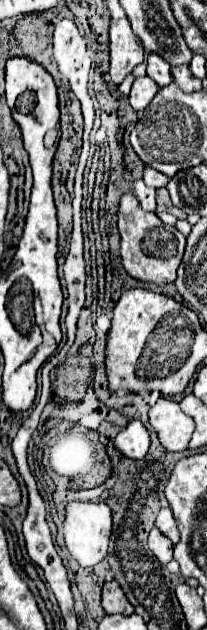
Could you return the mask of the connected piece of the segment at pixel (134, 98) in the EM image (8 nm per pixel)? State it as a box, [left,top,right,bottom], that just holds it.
[130,77,158,111]

